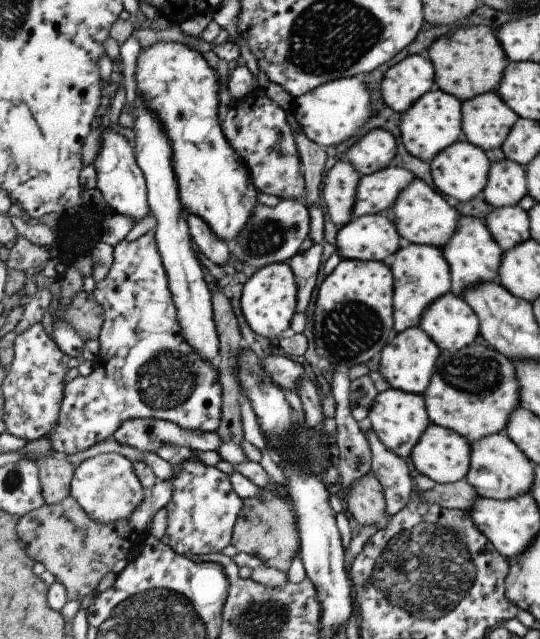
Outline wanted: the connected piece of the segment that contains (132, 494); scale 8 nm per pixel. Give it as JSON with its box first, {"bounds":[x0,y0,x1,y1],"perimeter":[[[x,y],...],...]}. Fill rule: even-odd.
{"bounds":[70,453,147,524],"perimeter":[[[100,453],[76,466],[70,495],[85,510],[85,513],[100,524],[129,521],[144,503],[147,489],[135,475],[133,463],[121,453]]]}

